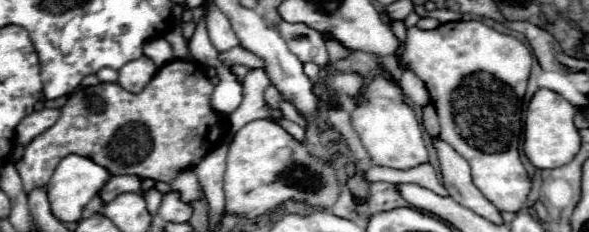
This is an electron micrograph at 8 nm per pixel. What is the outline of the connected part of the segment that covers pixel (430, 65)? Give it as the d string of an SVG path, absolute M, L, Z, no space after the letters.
M460 20L460 22L440 24L434 30L420 30L418 26L408 28L400 64L406 70L412 70L426 84L438 114L440 138L448 142L462 158L466 158L466 162L472 168L472 180L480 188L480 192L502 212L522 210L530 192L530 178L526 174L524 164L520 162L518 136L522 132L520 110L532 66L530 50L514 36L500 34L478 20L468 20L468 22Z

